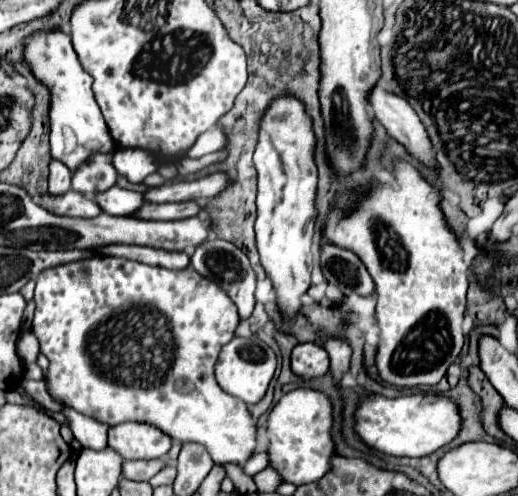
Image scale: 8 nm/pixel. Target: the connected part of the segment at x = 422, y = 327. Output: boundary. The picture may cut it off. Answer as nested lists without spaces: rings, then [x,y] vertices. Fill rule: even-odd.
[[[396,162],[394,178],[400,184],[400,190],[382,184],[372,190],[354,214],[340,218],[338,212],[332,212],[326,222],[326,238],[354,250],[376,284],[376,324],[380,328],[376,346],[378,376],[398,388],[436,386],[464,346],[462,320],[466,310],[468,266],[464,262],[462,244],[448,230],[438,208],[438,188],[428,184],[408,162]]]

